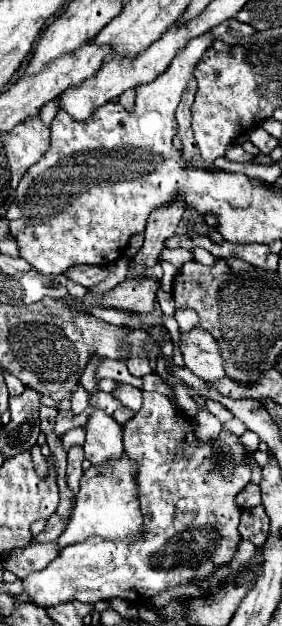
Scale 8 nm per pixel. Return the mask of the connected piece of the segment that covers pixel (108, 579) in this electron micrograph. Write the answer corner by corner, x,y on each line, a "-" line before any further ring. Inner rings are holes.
143,391
143,407
123,425
123,445
127,457
137,465
135,483
145,519
143,533
131,543
103,541
101,537
93,537
91,541
69,545
45,569
21,579
33,605
47,609
67,601
97,603
101,599
109,601
117,597
143,603
171,587
191,583
195,579
207,579
219,567
231,563
241,543
241,535
237,531
241,509
235,503
235,497
251,481
251,465
247,463
251,453
241,445
239,435
221,429
217,437
203,441
195,435
191,419
179,413
165,395

